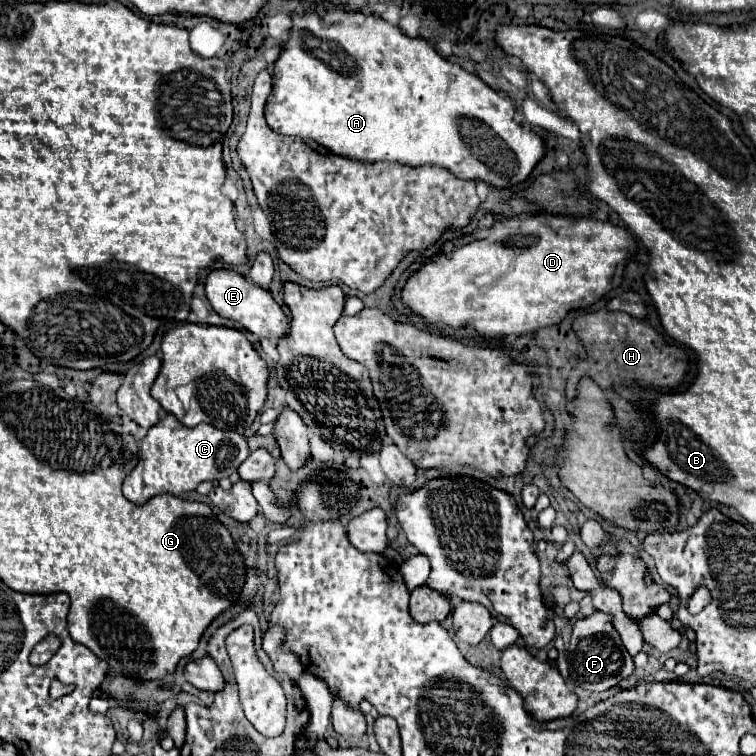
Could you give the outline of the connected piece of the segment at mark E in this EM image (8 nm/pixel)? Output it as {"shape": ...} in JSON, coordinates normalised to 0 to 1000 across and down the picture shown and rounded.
{"shape":[[[303,354],[279,357],[271,370],[271,389],[290,418],[316,426],[321,434],[332,437],[340,444],[372,447],[382,439],[382,421],[374,413],[374,407],[361,397],[358,386],[348,384],[345,378],[335,378],[335,373],[329,373],[324,365],[319,365],[311,357]]]}

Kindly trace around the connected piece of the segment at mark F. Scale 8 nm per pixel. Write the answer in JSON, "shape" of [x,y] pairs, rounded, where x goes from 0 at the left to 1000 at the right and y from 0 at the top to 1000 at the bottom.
{"shape":[[[784,810],[782,815],[769,817],[758,825],[750,876],[753,876],[755,902],[779,915],[800,915],[816,907],[821,899],[827,899],[837,886],[835,865],[824,857],[821,844],[808,823],[808,815],[798,810]]]}

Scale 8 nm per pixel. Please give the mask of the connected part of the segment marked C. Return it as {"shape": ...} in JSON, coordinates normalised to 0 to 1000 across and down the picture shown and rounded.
{"shape":[[[221,548],[205,563],[197,566],[194,577],[187,582],[187,601],[181,616],[163,638],[163,653],[184,667],[197,661],[205,653],[231,653],[258,648],[269,635],[303,632],[306,624],[316,619],[316,614],[329,603],[329,590],[324,577],[313,571],[287,569],[276,561],[263,561],[258,566],[242,563],[229,548]]]}

